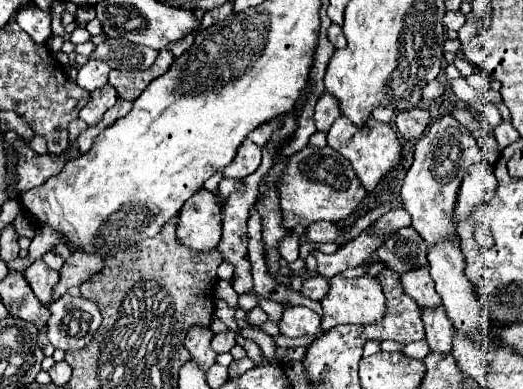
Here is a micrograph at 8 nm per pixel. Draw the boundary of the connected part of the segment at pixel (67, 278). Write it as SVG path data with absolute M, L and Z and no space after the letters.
M73 250L71 258L67 258L63 268L59 270L61 280L57 282L55 300L61 298L67 292L67 288L81 286L85 280L89 280L89 276L99 272L99 268L103 268L103 260L101 258L85 256L85 252L81 252L81 250Z

